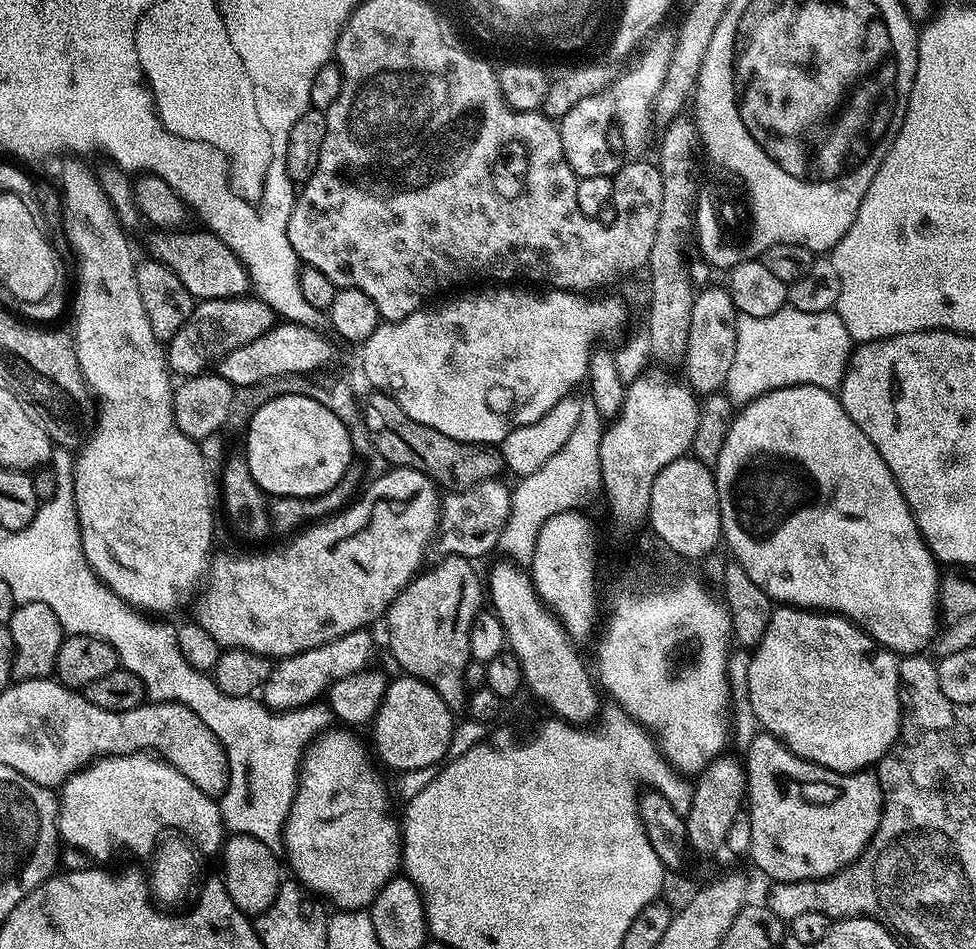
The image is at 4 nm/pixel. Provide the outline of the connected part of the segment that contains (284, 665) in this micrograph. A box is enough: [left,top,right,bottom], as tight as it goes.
[262,630,372,712]

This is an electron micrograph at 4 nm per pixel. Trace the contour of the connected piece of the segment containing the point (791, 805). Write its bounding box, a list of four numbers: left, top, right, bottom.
[743,730,884,882]

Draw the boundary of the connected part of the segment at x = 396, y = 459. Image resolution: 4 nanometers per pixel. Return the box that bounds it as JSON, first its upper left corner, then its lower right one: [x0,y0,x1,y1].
[363,391,505,490]

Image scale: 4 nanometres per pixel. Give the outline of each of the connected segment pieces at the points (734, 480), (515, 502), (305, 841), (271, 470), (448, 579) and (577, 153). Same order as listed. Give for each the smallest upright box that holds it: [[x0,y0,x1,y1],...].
[[714,384,942,656],[499,397,604,564],[282,732,402,909],[246,394,354,498],[386,555,482,714],[558,31,676,177]]

